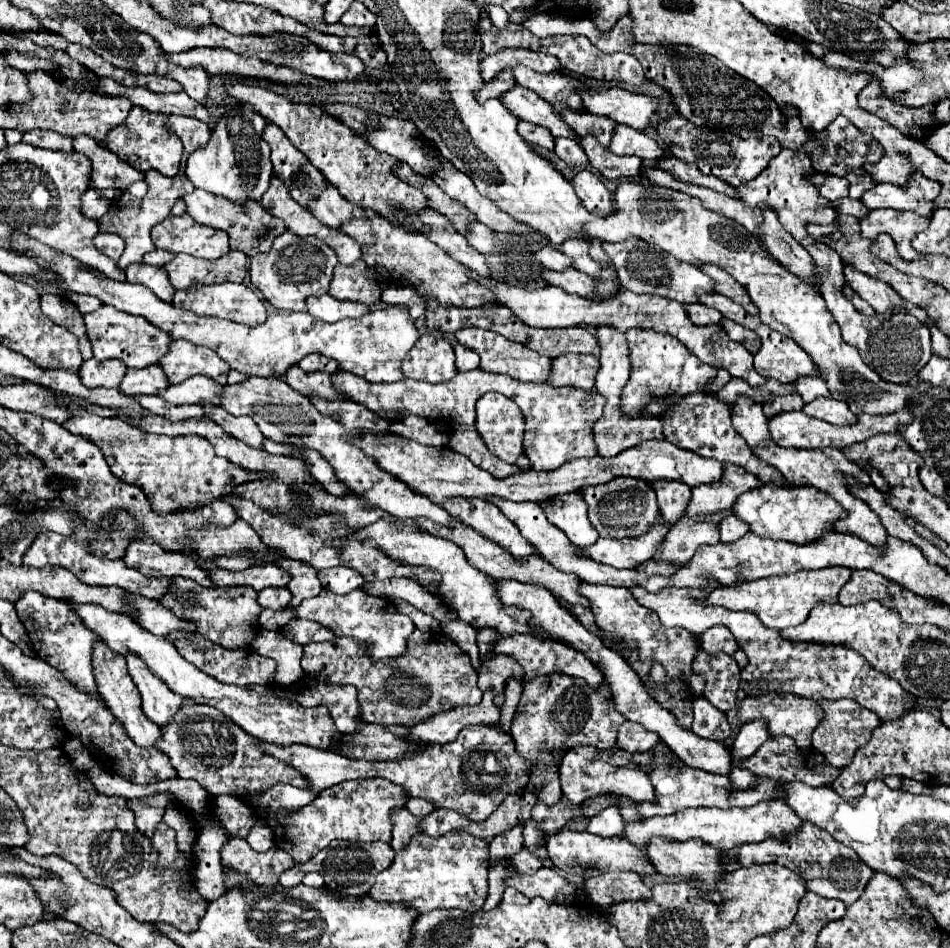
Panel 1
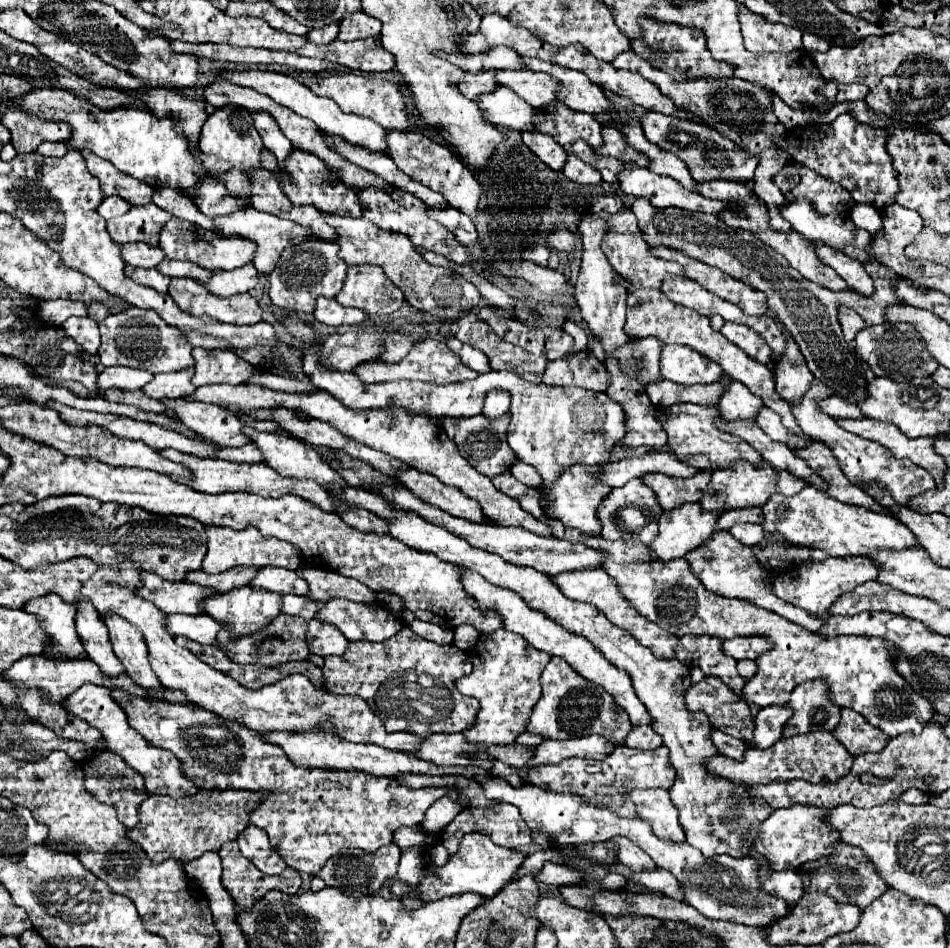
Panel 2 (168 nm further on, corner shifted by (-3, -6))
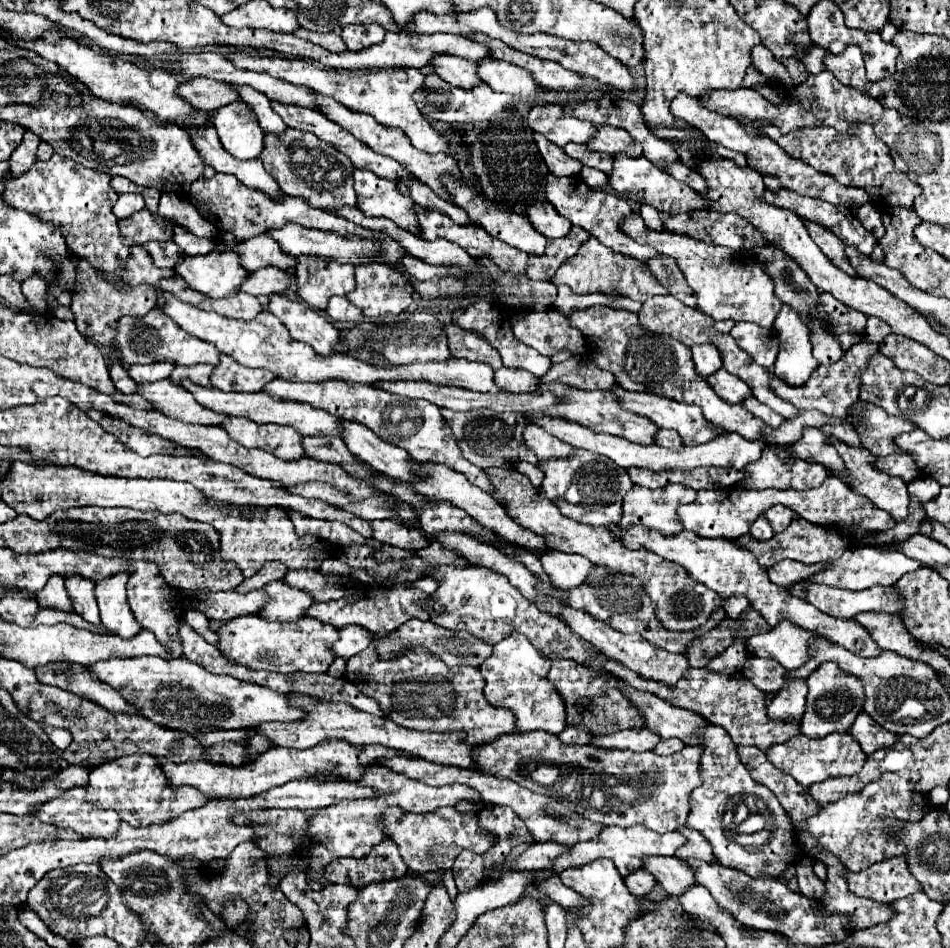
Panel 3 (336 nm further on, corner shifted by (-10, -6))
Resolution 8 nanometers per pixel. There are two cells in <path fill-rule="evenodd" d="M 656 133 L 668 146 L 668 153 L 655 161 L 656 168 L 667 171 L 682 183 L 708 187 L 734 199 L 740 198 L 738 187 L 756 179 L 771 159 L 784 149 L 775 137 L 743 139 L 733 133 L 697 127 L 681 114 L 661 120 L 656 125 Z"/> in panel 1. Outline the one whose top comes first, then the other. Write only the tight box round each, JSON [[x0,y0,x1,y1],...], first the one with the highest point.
[[656,114,784,188],[654,152,740,198]]

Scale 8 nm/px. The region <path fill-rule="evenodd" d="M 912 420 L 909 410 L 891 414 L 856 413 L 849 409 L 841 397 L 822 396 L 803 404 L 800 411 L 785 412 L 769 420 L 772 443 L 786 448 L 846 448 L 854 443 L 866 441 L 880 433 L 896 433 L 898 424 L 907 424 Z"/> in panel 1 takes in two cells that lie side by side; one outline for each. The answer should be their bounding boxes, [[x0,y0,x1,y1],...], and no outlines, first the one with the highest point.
[[802,396,857,425],[769,410,912,448]]

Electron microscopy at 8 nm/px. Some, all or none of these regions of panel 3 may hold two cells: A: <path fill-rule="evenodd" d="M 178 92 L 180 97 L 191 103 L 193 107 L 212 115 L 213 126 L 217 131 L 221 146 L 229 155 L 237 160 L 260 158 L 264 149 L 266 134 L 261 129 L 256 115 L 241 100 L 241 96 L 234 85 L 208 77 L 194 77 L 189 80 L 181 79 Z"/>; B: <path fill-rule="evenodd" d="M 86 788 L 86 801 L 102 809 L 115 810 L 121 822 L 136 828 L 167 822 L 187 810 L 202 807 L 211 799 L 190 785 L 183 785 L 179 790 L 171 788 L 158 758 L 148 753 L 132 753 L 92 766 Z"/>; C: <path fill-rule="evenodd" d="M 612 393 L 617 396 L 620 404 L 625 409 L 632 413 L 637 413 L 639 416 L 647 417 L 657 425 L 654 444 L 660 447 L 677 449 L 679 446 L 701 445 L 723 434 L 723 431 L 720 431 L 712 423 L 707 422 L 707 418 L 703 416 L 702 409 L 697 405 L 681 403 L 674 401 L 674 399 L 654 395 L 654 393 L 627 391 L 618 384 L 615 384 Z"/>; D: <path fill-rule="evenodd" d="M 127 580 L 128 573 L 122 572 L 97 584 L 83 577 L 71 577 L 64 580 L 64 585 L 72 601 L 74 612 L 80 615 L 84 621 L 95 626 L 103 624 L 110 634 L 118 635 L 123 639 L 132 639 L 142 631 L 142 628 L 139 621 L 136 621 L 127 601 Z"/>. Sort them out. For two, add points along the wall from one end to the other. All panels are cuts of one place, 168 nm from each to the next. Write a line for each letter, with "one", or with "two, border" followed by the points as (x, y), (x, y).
A: two, border (240, 100), (235, 100), (221, 106), (212, 115)
B: one
C: two, border (657, 428), (673, 429), (680, 436), (682, 445)
D: two, border (96, 584), (94, 596), (98, 606), (99, 619), (102, 623)

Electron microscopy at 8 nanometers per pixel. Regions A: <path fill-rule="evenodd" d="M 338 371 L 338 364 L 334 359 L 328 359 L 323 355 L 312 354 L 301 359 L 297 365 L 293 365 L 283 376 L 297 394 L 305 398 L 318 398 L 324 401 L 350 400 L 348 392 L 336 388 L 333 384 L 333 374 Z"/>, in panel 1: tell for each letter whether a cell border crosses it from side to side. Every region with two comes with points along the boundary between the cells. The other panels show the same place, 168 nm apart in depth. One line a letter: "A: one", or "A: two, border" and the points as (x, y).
A: two, border (295, 365), (306, 373), (311, 373), (315, 370), (333, 373)

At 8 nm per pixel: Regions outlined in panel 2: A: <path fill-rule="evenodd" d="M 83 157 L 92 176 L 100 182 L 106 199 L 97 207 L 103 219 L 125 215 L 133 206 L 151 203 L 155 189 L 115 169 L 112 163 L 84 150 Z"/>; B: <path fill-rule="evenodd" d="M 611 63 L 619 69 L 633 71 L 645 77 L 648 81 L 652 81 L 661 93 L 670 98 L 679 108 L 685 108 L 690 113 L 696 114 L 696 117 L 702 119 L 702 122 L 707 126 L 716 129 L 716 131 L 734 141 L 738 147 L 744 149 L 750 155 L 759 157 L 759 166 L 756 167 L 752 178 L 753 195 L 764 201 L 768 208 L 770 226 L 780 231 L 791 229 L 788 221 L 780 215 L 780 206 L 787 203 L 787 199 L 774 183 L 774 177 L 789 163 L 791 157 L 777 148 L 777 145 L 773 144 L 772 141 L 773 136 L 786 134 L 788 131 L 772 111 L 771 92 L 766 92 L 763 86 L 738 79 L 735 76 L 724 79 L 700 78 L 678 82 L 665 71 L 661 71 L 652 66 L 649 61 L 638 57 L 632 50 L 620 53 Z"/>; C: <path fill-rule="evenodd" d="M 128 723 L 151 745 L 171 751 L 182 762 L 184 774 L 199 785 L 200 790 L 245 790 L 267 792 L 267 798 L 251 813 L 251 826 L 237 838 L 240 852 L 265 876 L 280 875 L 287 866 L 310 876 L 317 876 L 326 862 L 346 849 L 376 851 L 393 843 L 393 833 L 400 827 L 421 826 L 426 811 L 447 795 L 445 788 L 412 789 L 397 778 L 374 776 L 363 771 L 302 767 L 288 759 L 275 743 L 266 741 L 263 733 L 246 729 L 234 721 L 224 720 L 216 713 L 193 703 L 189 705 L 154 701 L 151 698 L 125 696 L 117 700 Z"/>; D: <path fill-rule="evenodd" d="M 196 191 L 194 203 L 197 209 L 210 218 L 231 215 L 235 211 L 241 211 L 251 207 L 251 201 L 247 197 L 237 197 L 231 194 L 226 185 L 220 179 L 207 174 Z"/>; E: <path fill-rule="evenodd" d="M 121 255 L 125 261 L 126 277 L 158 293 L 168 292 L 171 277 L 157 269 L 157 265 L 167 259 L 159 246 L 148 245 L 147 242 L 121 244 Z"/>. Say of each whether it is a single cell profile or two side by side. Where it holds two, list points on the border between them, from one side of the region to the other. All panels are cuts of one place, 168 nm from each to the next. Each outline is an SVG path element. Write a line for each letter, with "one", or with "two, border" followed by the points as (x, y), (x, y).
A: two, border (107, 196), (117, 194), (127, 200), (132, 206)
B: one
C: two, border (251, 825), (258, 826), (267, 835), (269, 844), (287, 865)
D: one
E: two, border (125, 264), (131, 264), (136, 267), (156, 268)

